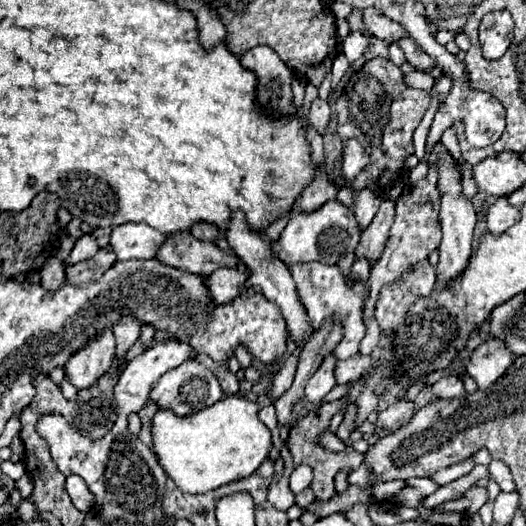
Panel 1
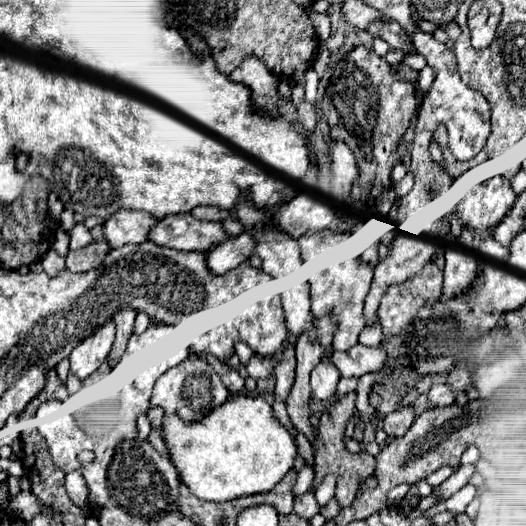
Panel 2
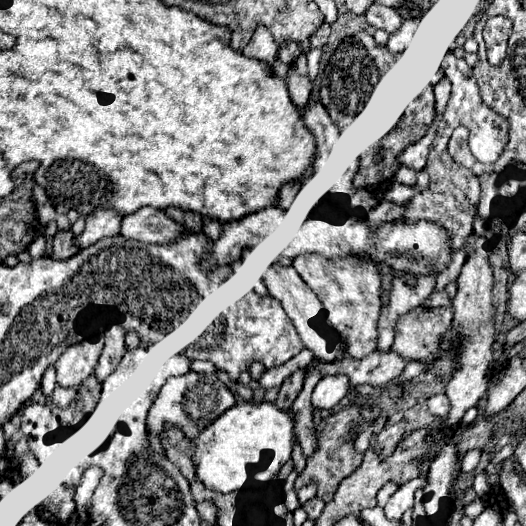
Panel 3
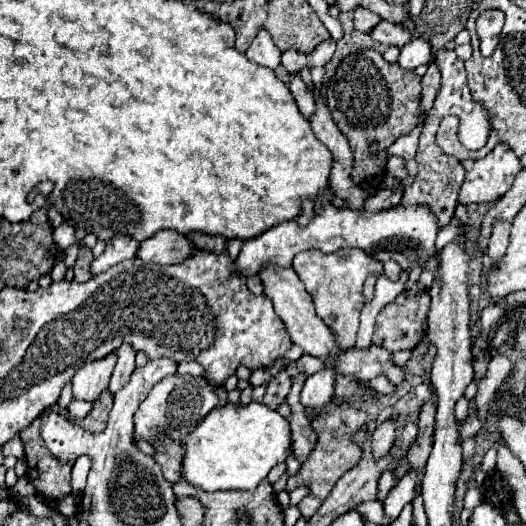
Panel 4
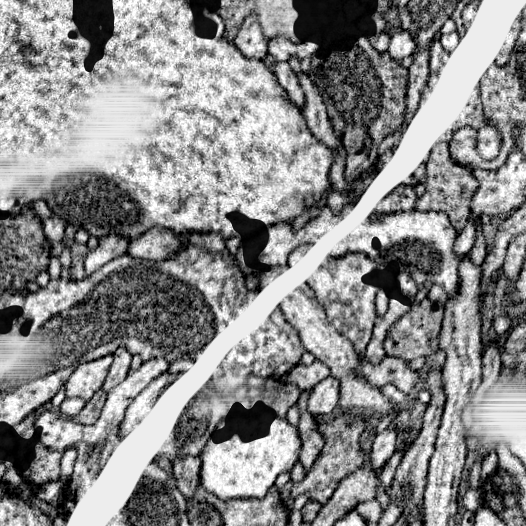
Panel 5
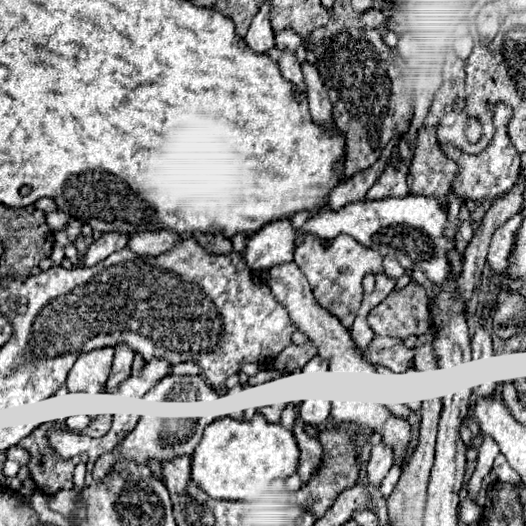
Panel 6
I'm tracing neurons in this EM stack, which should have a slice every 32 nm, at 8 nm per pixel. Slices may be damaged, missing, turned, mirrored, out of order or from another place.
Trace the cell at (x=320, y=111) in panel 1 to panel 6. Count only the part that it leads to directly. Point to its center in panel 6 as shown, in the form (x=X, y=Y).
(x=289, y=66)

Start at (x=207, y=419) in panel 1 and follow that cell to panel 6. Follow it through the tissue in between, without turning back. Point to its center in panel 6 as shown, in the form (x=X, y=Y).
(x=237, y=461)

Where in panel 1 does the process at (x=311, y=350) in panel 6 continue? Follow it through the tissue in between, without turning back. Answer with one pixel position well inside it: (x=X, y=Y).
(x=348, y=371)

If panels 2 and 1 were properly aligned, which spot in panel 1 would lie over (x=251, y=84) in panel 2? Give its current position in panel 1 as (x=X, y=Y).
(x=262, y=70)

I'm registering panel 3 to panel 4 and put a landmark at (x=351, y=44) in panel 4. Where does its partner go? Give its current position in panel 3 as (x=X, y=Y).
(x=343, y=24)

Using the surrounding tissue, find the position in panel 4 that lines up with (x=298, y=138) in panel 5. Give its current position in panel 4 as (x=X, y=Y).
(x=302, y=141)

